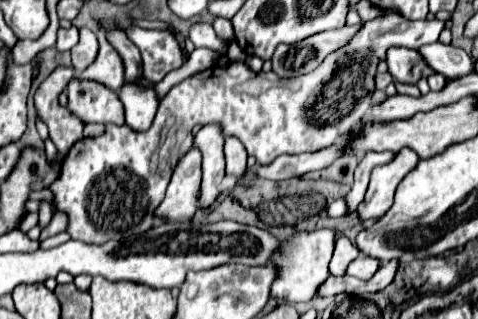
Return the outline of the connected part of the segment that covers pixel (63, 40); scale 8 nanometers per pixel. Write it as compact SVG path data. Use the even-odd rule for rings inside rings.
M71 26L69 30L65 30L65 28L59 28L59 32L57 32L57 44L55 44L55 48L63 52L63 50L71 50L75 44L77 44L77 26Z

